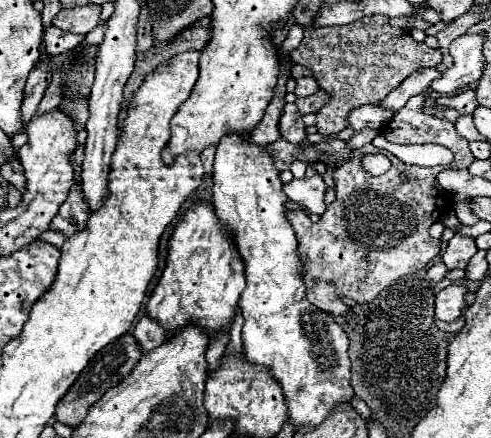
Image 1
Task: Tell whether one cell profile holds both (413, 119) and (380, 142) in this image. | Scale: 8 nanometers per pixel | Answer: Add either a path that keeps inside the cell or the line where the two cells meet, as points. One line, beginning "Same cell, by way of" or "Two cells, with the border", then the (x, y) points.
Two cells, with the border (381, 132), (384, 138), (392, 144), (440, 144), (454, 153), (451, 166)

